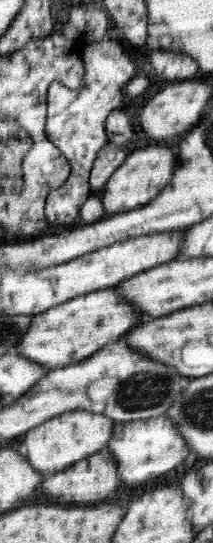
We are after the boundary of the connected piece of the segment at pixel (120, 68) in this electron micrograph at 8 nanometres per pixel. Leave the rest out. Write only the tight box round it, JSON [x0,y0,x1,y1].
[45,40,136,224]

